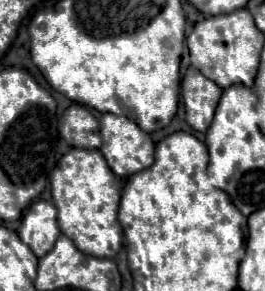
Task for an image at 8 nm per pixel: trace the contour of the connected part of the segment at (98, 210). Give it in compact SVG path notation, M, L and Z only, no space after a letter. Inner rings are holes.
M71 148L51 174L51 194L61 232L71 238L81 252L95 258L113 258L121 250L123 230L117 220L121 182L109 170L99 150Z

